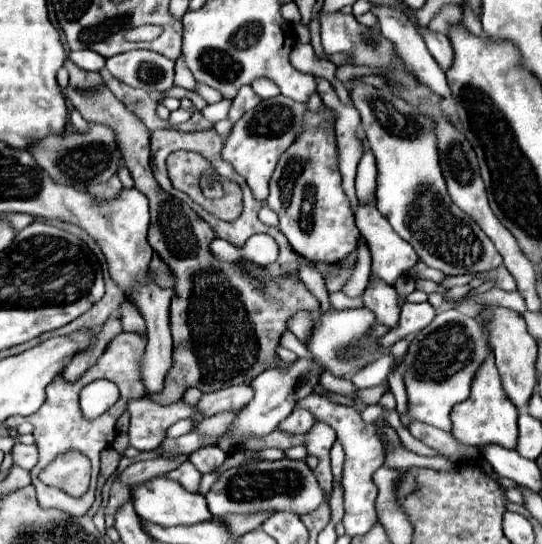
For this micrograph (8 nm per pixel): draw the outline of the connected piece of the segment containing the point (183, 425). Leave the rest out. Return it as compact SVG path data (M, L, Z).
M190 419L181 420L167 430L167 437L178 438L186 433L190 433L194 429L193 423Z

